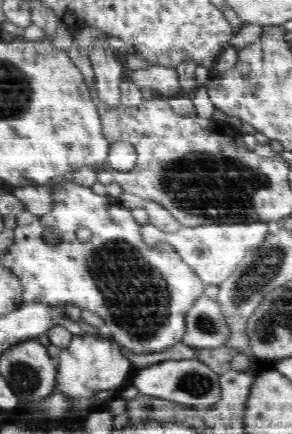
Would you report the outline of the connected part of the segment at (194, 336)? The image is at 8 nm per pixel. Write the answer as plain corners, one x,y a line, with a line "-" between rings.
201,295
187,312
186,330
180,343
194,349
226,347
234,332
229,331
229,324
222,313
217,297

